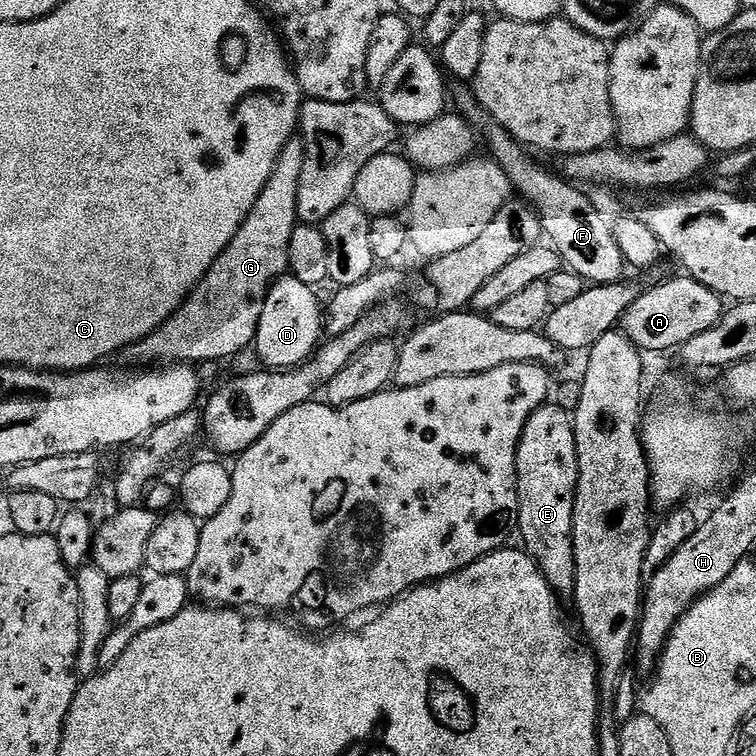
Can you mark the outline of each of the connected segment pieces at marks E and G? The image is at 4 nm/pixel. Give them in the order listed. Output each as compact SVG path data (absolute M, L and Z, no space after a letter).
M555 402L544 404L526 422L516 455L516 489L518 490L518 536L524 539L523 551L527 552L542 570L546 582L561 598L571 597L576 590L576 563L572 523L574 502L578 486L578 454L576 453L576 426L573 417Z
M293 138L282 150L278 162L274 166L274 174L270 174L270 182L258 194L258 202L254 202L254 210L242 222L238 234L226 246L226 250L210 266L210 270L198 282L198 286L184 300L184 305L167 320L156 332L152 332L145 340L139 340L124 349L122 359L128 366L167 366L169 364L191 364L201 366L207 360L224 360L235 358L240 352L251 349L256 339L259 318L262 316L263 304L272 284L288 272L288 247L290 234L294 234L298 223L298 188L302 176L304 141Z

